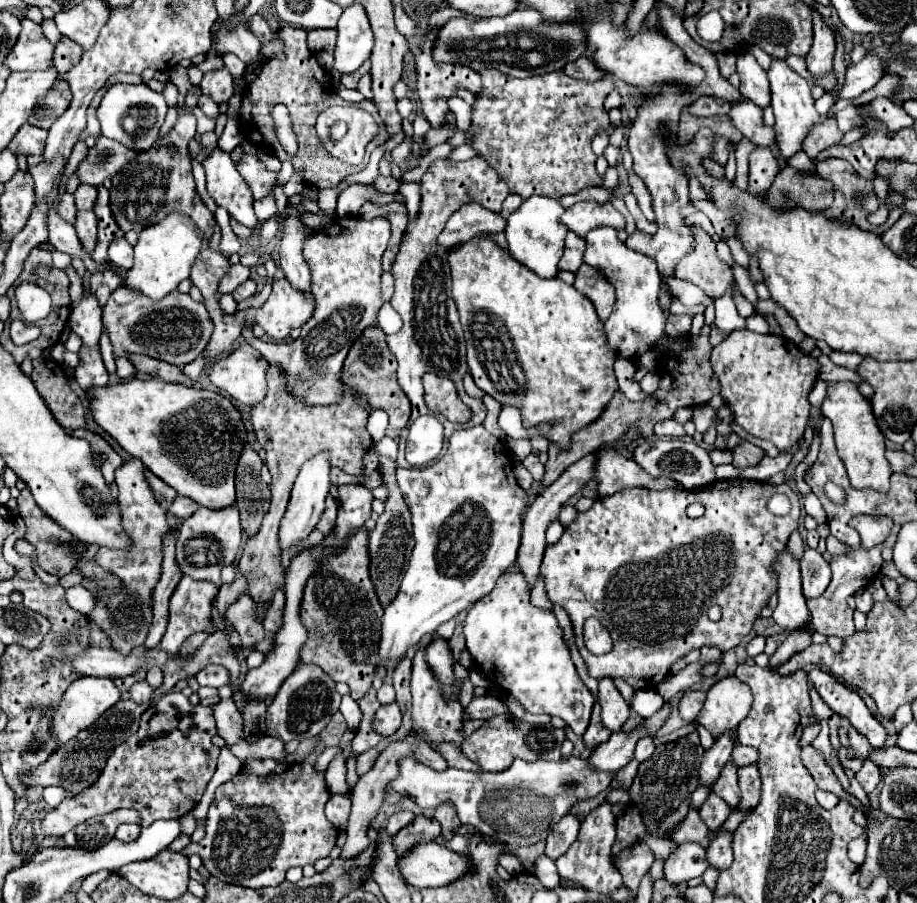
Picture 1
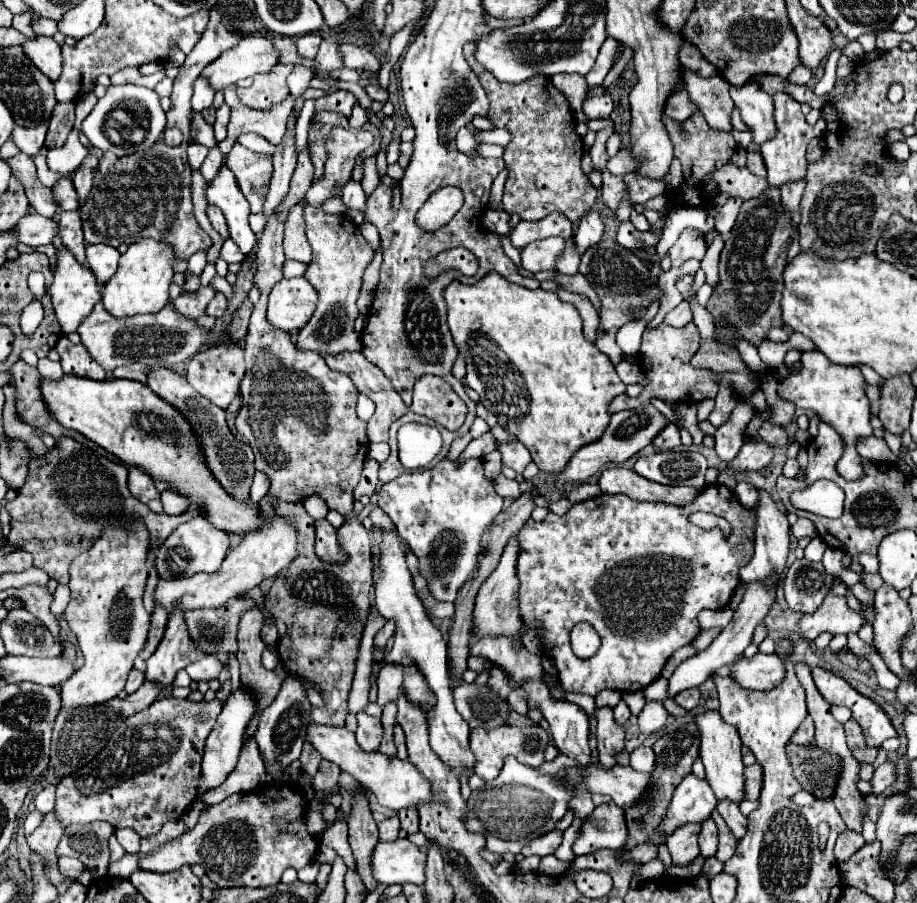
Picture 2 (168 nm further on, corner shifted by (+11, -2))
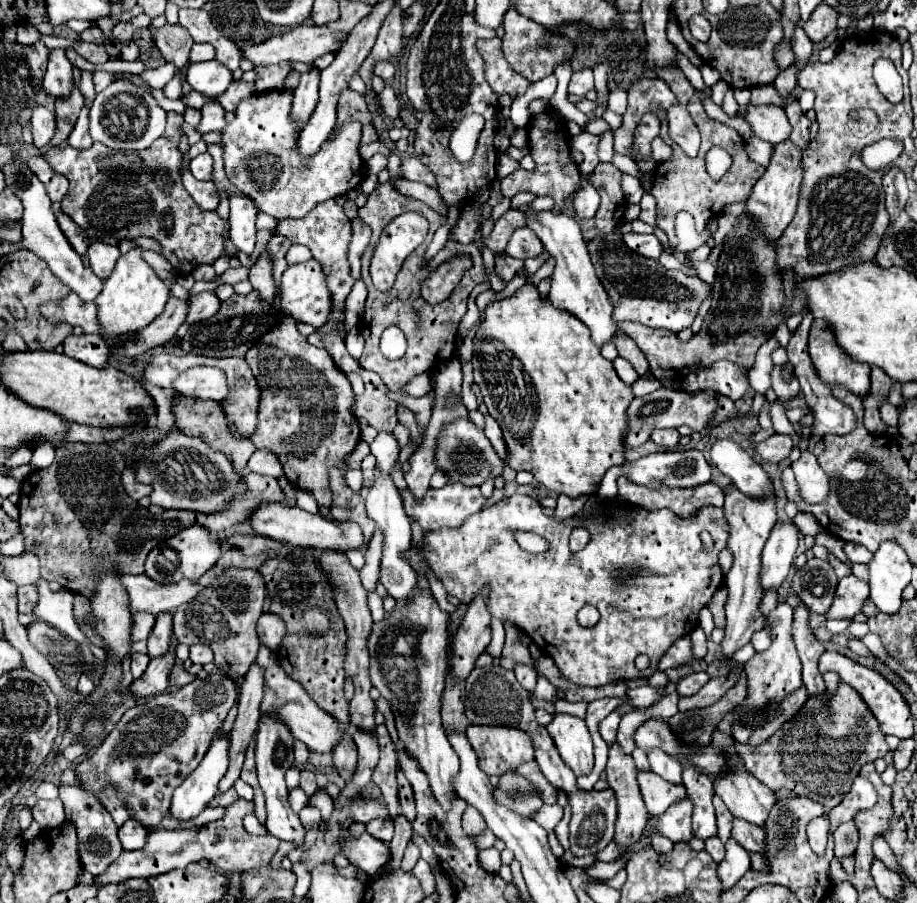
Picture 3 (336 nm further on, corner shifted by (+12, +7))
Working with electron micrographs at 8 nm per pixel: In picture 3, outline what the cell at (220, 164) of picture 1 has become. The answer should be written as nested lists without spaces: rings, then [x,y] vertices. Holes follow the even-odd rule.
[[[231,196],[229,198],[231,204],[231,242],[237,246],[239,252],[251,256],[253,248],[255,248],[255,216],[257,216],[257,208],[255,204],[245,198],[245,196]]]

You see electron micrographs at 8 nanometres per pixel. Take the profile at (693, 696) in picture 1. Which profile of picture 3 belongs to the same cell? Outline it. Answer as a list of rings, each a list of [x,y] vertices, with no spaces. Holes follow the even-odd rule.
[[[693,672],[679,680],[677,692],[679,692],[679,696],[693,696],[699,692],[699,688],[703,688],[707,684],[707,680],[709,680],[707,672]]]

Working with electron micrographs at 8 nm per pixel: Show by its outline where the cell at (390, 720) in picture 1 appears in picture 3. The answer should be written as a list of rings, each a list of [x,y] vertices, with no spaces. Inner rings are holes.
[[[353,730],[353,740],[357,744],[357,770],[353,774],[353,778],[347,782],[347,786],[339,792],[337,800],[333,798],[333,806],[335,808],[343,808],[349,800],[353,800],[361,788],[371,780],[373,768],[379,760],[379,746],[377,746],[377,738],[371,732],[361,732],[361,730]]]

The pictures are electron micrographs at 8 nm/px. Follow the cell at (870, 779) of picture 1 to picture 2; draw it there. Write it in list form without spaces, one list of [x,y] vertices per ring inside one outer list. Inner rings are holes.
[[[882,763],[880,767],[876,767],[876,769],[874,769],[872,781],[870,781],[872,791],[880,795],[880,793],[882,793],[882,791],[884,791],[888,785],[892,785],[892,783],[894,783],[894,779],[896,779],[894,767],[892,767],[890,763]]]

